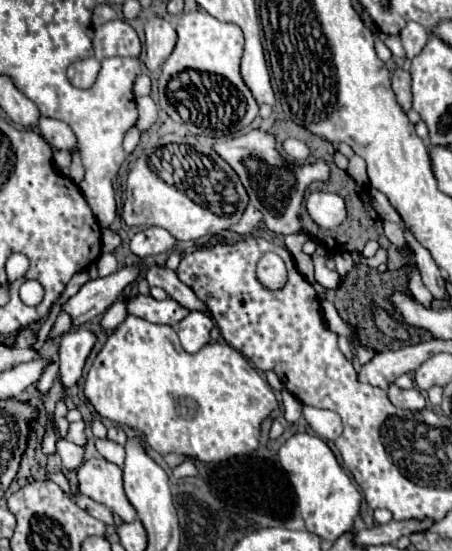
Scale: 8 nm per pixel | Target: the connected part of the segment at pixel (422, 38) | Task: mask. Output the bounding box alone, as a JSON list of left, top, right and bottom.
[400,21,430,59]

